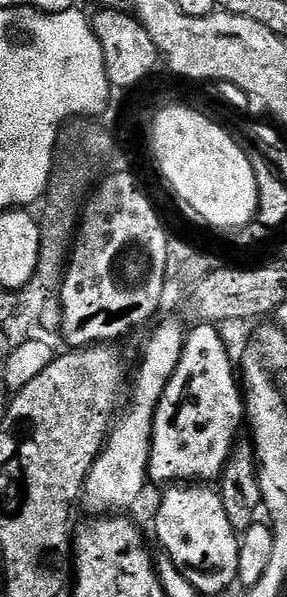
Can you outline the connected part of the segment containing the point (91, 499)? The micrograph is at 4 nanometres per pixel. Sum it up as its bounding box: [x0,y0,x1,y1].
[84,318,187,516]

